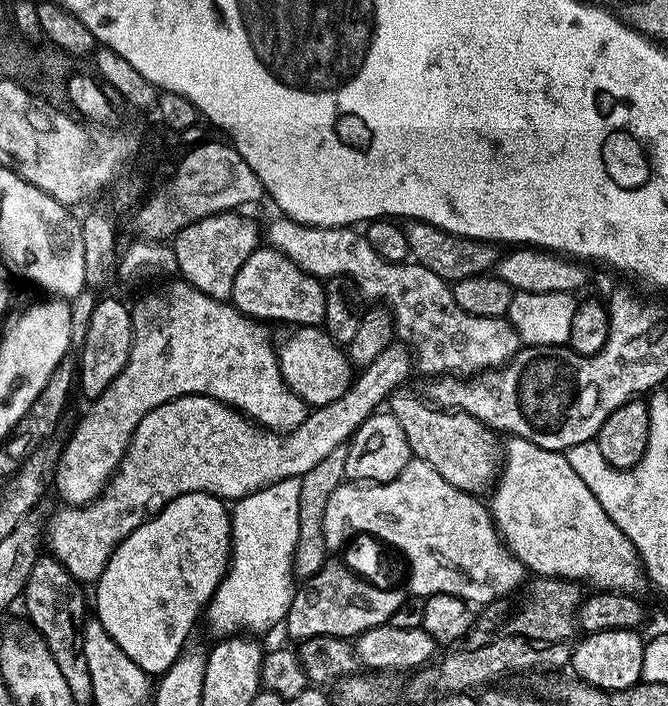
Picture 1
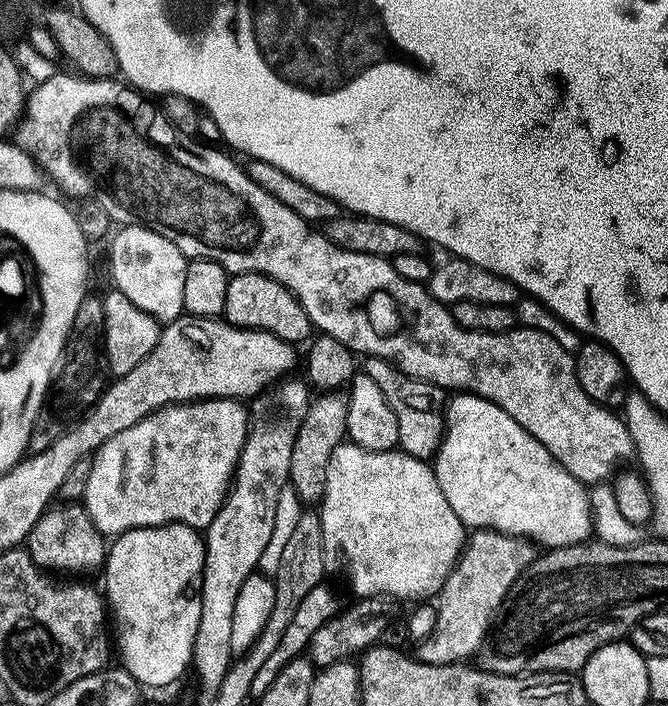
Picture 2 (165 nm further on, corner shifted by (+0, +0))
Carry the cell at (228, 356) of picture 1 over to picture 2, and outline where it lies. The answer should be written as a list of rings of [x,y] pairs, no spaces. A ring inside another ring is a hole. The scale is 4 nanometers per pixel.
[[[217,399],[189,404],[177,404],[167,406],[147,416],[138,426],[134,426],[130,430],[124,430],[121,434],[116,434],[114,438],[110,439],[108,443],[104,444],[103,447],[95,453],[93,476],[90,477],[87,494],[84,499],[85,508],[91,516],[91,520],[98,527],[99,532],[106,538],[119,538],[134,529],[158,528],[168,524],[186,525],[188,528],[195,528],[195,530],[199,532],[207,530],[212,522],[216,520],[216,516],[218,516],[224,506],[224,502],[233,486],[233,482],[236,479],[237,468],[243,456],[244,447],[247,446],[249,433],[250,412],[239,400]]]

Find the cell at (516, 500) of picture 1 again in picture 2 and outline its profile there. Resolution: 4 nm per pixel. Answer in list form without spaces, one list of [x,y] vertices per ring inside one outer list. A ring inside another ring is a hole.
[[[471,394],[453,397],[448,408],[446,404],[444,443],[434,457],[434,471],[442,494],[446,494],[446,502],[454,506],[454,514],[458,514],[465,529],[519,536],[544,550],[589,543],[594,536],[594,521],[592,498],[586,485],[560,467],[542,442],[522,430],[522,426],[494,402]]]

